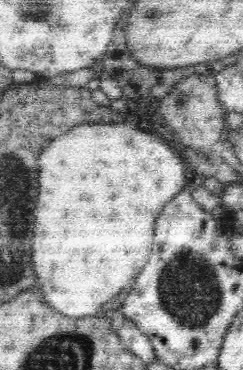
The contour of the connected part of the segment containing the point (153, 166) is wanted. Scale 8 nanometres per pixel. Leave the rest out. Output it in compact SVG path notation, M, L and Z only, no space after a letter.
M122 121L121 123L84 123L72 127L66 134L60 134L56 138L52 138L48 142L48 146L43 146L40 154L36 158L37 166L40 166L40 196L37 194L36 200L36 226L34 226L34 252L32 252L32 264L34 264L34 272L38 276L38 284L44 292L44 303L52 306L53 309L60 311L66 316L72 318L80 318L80 316L90 317L96 315L98 310L102 308L102 304L106 304L108 300L112 300L114 296L118 296L120 292L125 294L124 288L130 286L132 280L140 274L140 270L144 268L144 264L148 263L148 256L152 250L152 236L154 236L154 222L158 219L161 210L184 188L189 187L186 179L185 163L181 155L178 153L177 147L171 147L169 143L164 141L160 135L150 133L135 123Z

